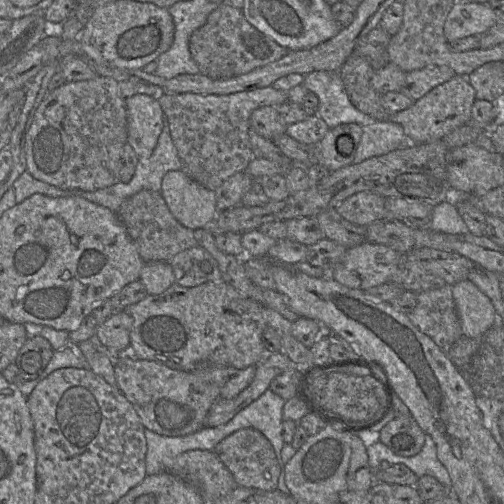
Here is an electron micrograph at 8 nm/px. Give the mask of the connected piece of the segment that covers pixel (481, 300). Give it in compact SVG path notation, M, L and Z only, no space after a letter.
M469 279L455 283L451 289L462 336L483 337L498 320L490 299Z

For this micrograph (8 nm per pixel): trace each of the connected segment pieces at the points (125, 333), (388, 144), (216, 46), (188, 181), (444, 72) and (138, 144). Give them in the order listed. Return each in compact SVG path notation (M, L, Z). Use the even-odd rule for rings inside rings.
M117 311L97 326L94 340L108 348L111 353L125 353L130 349L132 318L124 311Z
M368 119L368 124L362 126L362 136L353 164L385 155L399 149L406 143L401 125L394 122L378 122Z
M228 3L218 5L204 25L189 39L189 51L200 73L212 79L226 79L243 75L256 68L279 60L289 50L257 30L244 17L242 10Z
M181 170L163 176L161 195L175 219L187 228L207 227L217 215L215 192Z
M430 66L410 71L406 74L405 86L399 92L416 101L455 75L455 71L447 66Z
M135 93L126 99L127 142L139 158L149 158L164 126L159 102L146 94Z

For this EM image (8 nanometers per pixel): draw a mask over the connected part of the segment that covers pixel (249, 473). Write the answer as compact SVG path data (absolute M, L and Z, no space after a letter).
M240 429L219 442L214 452L230 471L237 486L263 491L277 490L281 466L271 442L258 430Z

